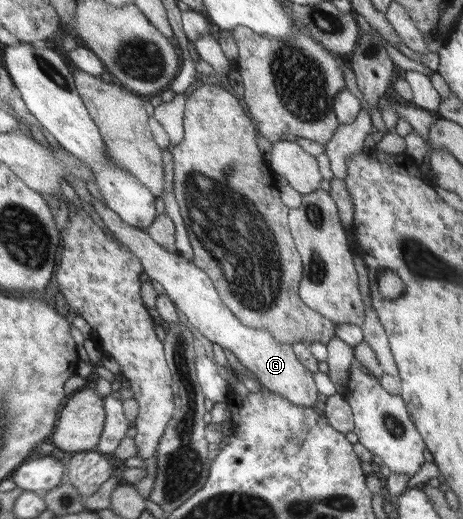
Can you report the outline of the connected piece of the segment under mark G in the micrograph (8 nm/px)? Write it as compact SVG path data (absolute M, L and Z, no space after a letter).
M91 196L94 211L100 216L104 225L122 242L137 258L143 262L145 273L157 282L162 282L167 295L178 306L181 315L189 320L213 344L219 344L234 353L245 370L261 381L265 388L288 398L297 406L313 407L319 400L319 390L313 380L313 372L307 370L294 351L293 345L279 344L267 329L249 328L224 303L213 279L201 270L194 262L187 262L180 255L169 252L157 244L145 229L137 228L125 222L112 208L101 204Z

